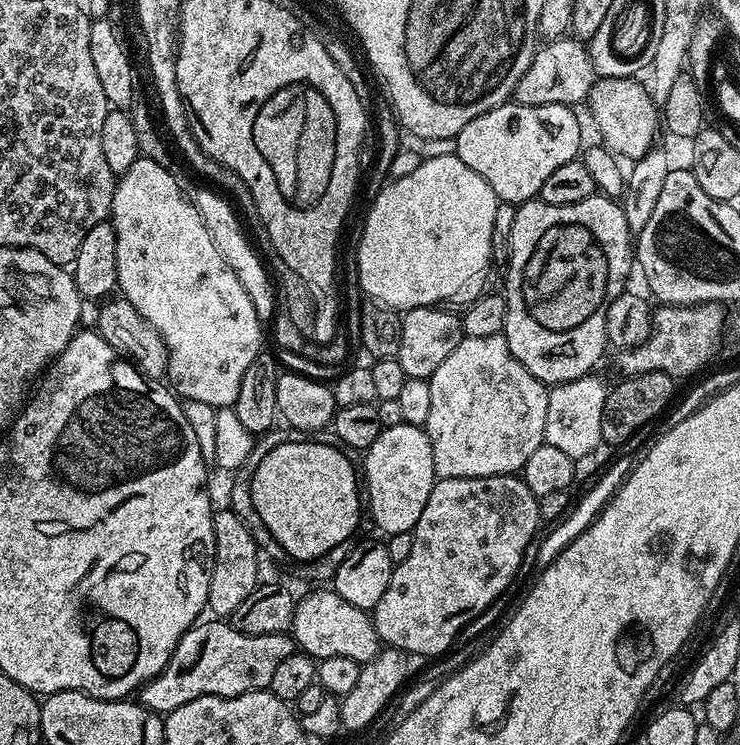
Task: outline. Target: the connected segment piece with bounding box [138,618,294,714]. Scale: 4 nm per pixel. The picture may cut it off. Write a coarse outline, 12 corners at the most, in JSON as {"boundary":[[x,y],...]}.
{"boundary":[[192,625],[138,700],[167,714],[268,688],[291,635]]}

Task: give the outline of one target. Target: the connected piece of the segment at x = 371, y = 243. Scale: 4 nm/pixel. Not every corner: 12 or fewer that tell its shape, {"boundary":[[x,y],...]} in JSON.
{"boundary":[[456,155],[373,198],[369,301],[451,301],[493,263],[498,203]]}

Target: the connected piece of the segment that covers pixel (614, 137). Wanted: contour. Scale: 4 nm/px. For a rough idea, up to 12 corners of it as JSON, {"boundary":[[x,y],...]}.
{"boundary":[[631,76],[597,79],[586,108],[603,147],[635,162],[658,107]]}

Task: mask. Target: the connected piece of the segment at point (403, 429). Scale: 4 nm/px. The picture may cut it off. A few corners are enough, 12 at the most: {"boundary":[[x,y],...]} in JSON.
{"boundary":[[381,428],[363,456],[367,515],[411,532],[438,479],[427,431]]}

